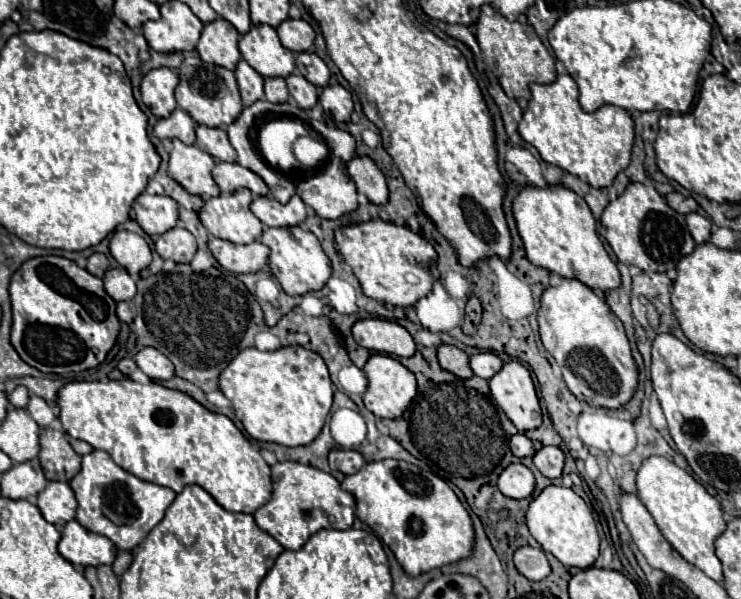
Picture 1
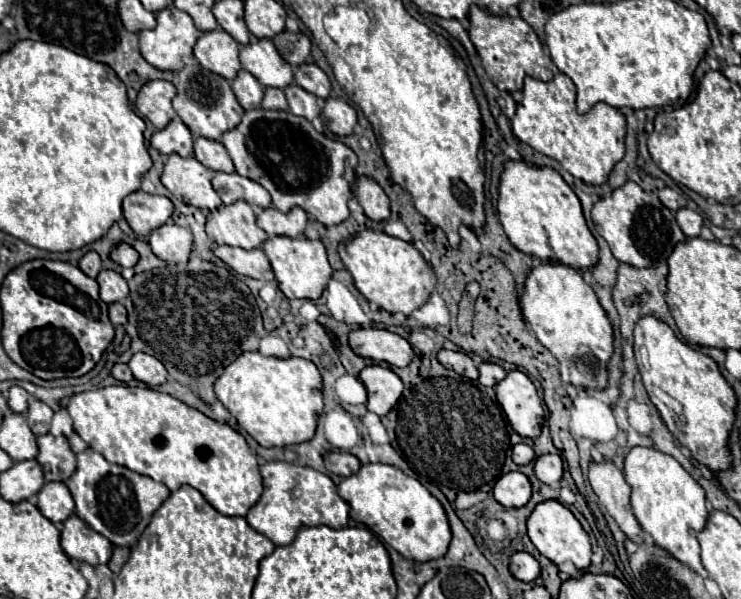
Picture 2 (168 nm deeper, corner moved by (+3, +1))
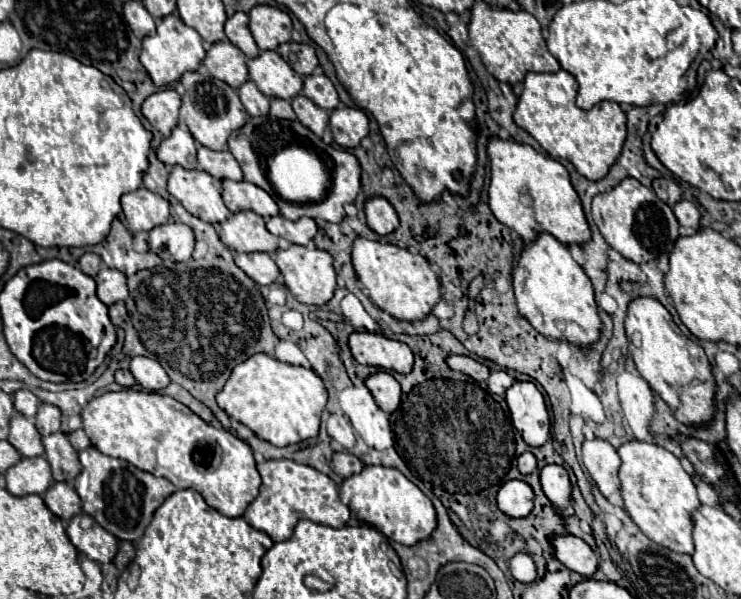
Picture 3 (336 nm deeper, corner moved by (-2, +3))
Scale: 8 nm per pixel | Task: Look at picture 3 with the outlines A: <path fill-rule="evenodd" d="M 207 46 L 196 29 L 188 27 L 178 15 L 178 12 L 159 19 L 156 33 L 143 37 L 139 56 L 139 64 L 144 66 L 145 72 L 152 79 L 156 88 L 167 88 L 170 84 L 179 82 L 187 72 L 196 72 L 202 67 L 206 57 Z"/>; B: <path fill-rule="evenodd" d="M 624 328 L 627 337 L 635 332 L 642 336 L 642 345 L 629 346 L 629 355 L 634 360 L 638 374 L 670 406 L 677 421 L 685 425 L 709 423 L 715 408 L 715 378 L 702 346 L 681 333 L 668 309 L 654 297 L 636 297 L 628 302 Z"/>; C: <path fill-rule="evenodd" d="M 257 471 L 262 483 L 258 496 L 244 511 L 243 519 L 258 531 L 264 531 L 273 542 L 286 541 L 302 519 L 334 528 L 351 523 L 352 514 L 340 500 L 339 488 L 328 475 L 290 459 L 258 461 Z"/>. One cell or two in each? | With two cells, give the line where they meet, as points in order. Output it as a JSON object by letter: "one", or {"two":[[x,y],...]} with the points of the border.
{"A":"one","B":"one","C":"one"}

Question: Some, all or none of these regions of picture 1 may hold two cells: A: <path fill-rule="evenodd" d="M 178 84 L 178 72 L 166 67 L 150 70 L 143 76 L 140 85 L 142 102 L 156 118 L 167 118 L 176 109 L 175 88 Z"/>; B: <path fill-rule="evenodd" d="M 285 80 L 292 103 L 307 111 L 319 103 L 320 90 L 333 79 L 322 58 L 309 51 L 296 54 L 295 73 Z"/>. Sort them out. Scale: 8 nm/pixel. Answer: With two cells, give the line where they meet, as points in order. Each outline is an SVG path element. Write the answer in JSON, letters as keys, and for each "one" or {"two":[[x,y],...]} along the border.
{"A":"one","B":{"two":[[295,73],[303,75],[319,90]]}}

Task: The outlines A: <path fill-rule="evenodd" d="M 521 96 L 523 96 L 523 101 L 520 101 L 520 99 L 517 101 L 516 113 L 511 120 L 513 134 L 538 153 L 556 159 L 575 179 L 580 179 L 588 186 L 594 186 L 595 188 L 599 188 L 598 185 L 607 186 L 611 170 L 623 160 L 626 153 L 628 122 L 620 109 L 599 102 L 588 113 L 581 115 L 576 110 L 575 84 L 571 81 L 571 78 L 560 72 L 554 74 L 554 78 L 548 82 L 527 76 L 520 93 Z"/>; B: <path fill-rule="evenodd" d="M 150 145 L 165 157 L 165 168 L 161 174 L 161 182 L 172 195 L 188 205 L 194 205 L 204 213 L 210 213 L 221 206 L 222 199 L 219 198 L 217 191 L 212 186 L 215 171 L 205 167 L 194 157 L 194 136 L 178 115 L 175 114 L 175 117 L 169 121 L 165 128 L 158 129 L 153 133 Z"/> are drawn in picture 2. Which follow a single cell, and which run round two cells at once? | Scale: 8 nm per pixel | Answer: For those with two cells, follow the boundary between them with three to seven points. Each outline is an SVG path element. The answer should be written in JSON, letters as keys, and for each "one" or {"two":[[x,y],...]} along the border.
{"A":"one","B":{"two":[[193,156],[182,156],[176,152],[171,152],[165,157]]}}

